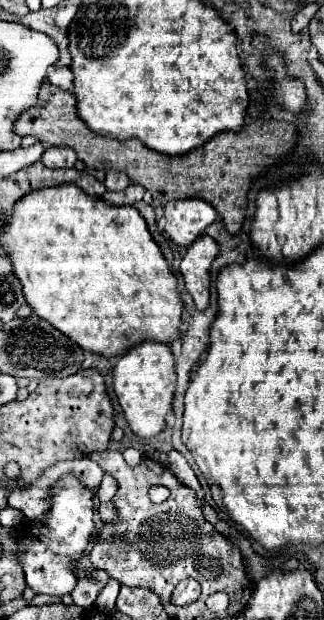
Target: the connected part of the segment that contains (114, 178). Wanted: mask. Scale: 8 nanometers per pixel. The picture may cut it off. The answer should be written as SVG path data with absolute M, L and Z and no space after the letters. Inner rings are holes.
M109 171L107 177L105 177L105 187L107 191L121 191L129 185L129 177L125 173L119 173L119 171Z

